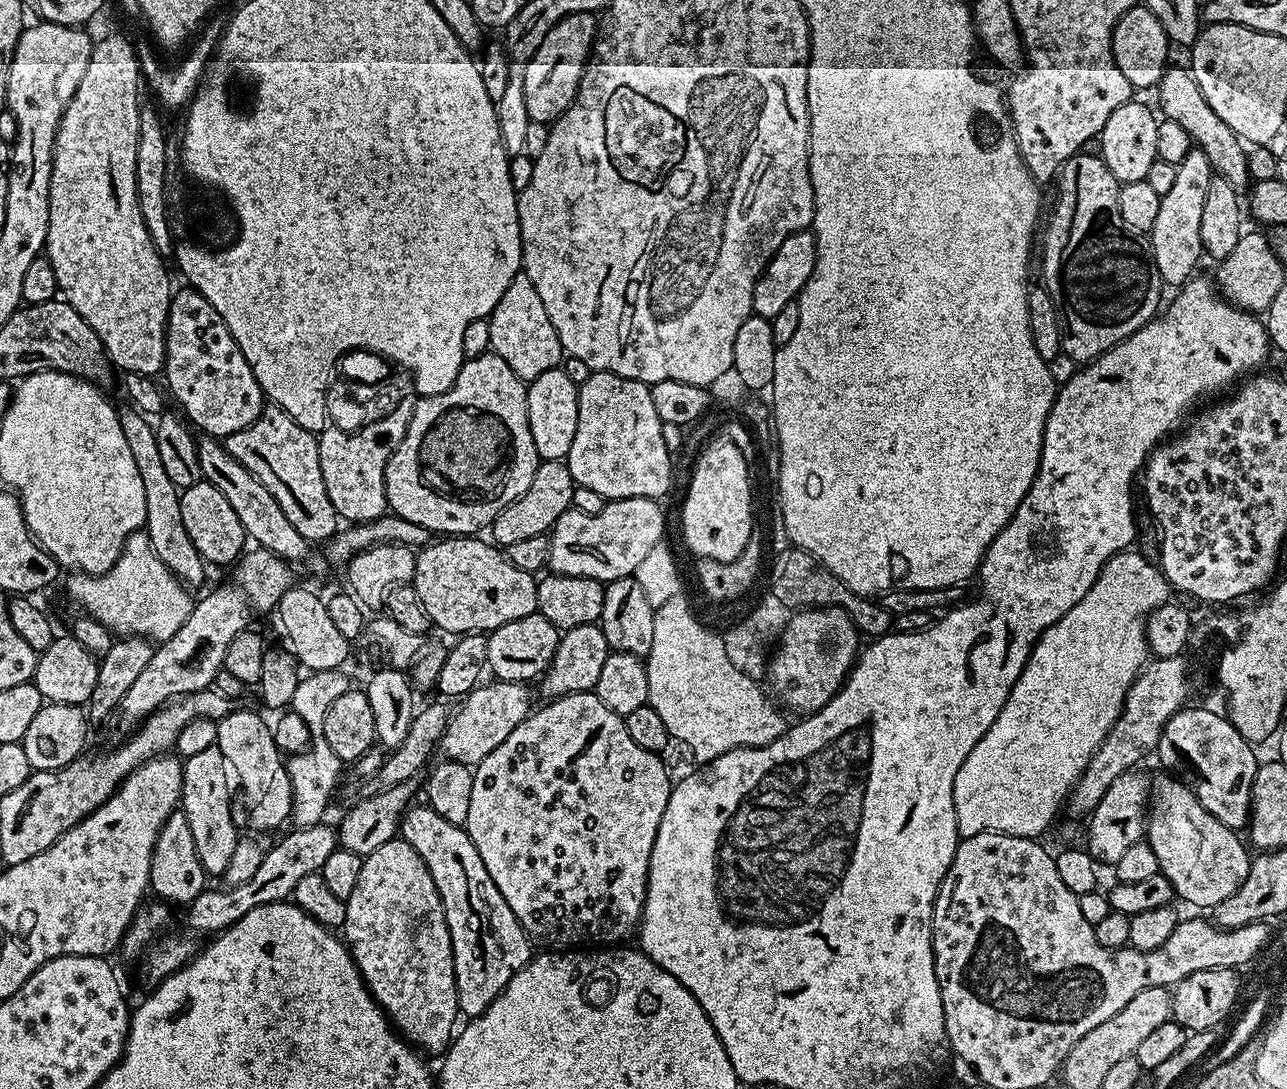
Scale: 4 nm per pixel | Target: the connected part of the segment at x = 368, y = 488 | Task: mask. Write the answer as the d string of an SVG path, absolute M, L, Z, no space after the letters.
M411 399L400 400L381 420L373 419L356 432L343 432L328 426L319 433L322 482L326 482L326 494L330 494L330 502L341 521L365 524L389 511L384 475L389 458L394 454L394 450L398 450L402 438L406 438L406 426L412 417L412 406L413 401Z

